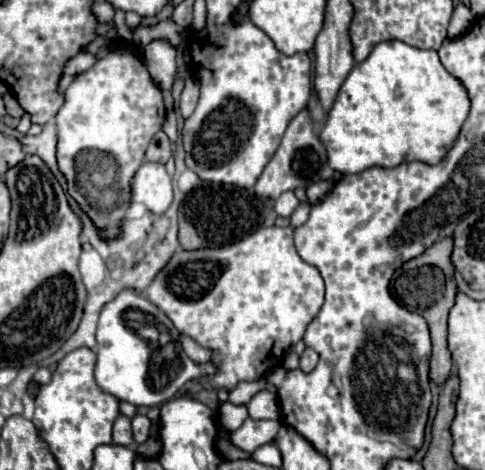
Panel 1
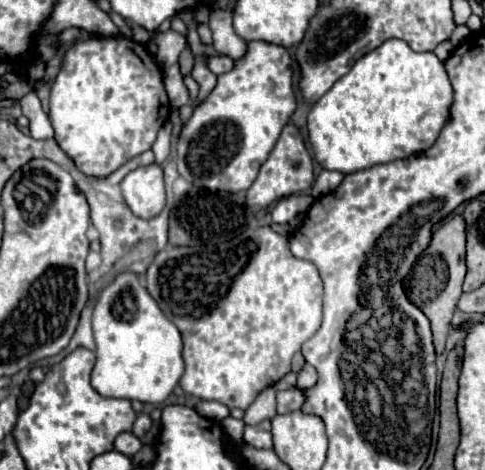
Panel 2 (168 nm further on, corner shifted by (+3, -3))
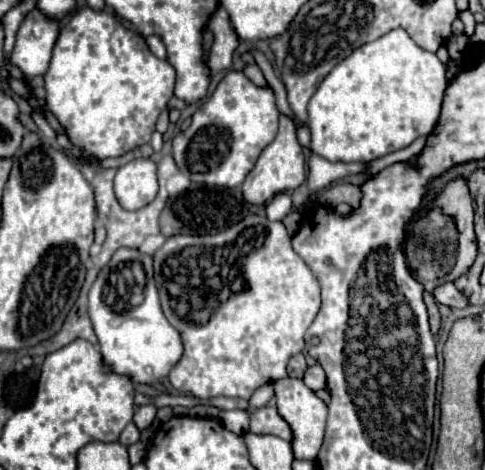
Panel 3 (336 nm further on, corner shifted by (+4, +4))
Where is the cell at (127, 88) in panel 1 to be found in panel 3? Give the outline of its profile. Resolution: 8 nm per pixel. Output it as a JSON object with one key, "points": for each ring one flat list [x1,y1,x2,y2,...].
{"points":[[86,5,66,21,56,39,50,67,44,73,46,107,60,125,64,125,68,139,84,153,96,157,122,157,130,149,150,141,156,129,156,119,172,97,174,77,172,65,150,53,144,37,122,27,118,15,110,11,94,11]]}

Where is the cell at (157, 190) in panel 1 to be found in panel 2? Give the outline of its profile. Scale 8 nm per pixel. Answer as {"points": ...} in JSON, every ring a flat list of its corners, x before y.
{"points":[[157,164,141,166,121,180,127,206,139,218,153,218,165,208,163,170]]}

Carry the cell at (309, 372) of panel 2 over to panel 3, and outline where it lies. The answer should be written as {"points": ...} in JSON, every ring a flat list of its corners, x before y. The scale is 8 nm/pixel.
{"points":[[314,365,314,367,308,367,306,373,304,373,304,383,312,389,312,391,318,391,318,389,326,389,326,373,320,365]]}

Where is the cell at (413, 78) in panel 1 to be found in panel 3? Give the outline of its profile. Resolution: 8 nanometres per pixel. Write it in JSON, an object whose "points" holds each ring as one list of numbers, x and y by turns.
{"points":[[394,29,380,39,354,49,318,85,308,103,308,127,312,133,312,153,328,161,374,161,408,147,422,135,430,135,442,107,446,91,446,67,434,53,418,47,404,29]]}

